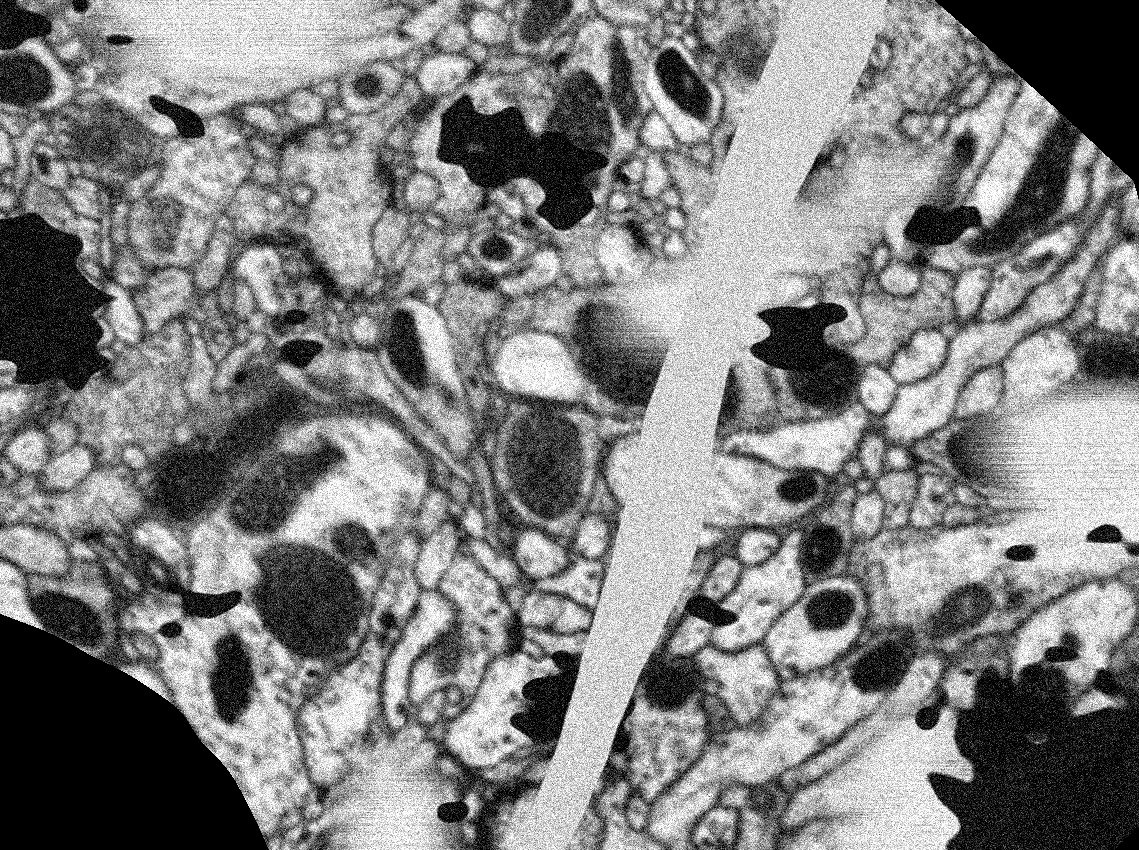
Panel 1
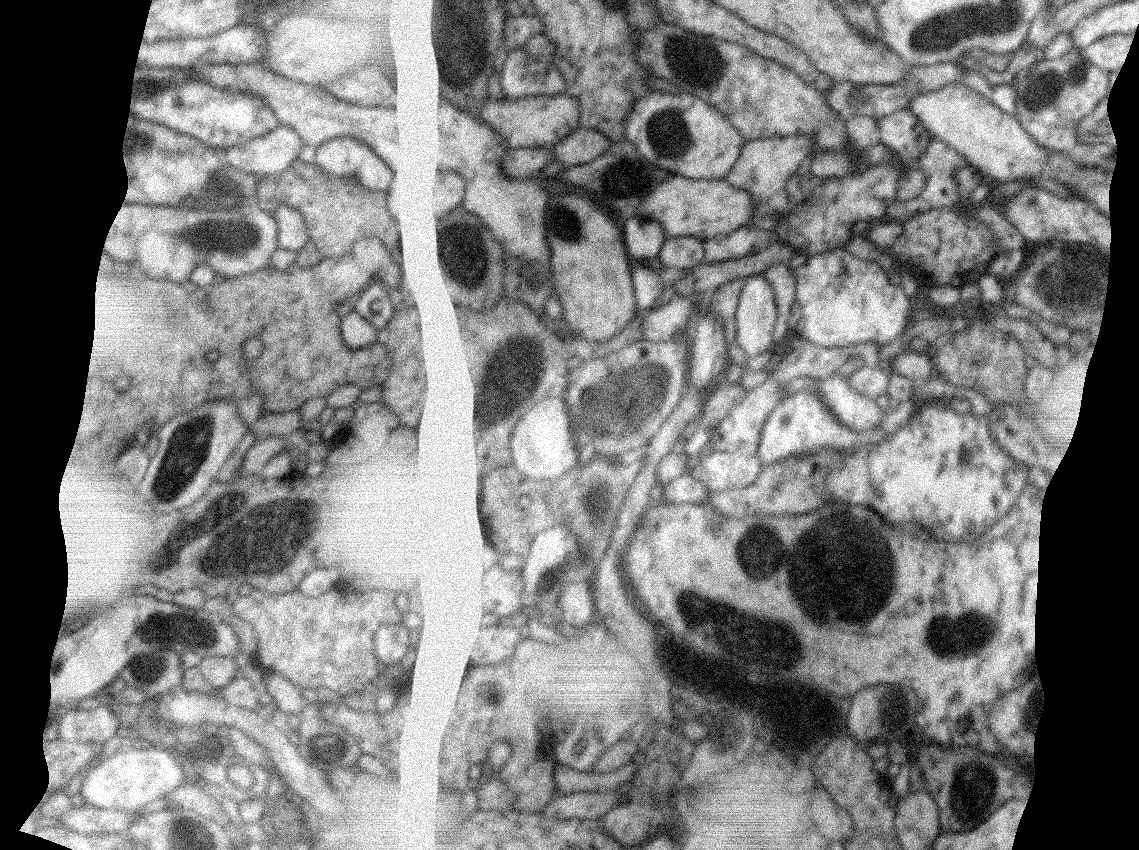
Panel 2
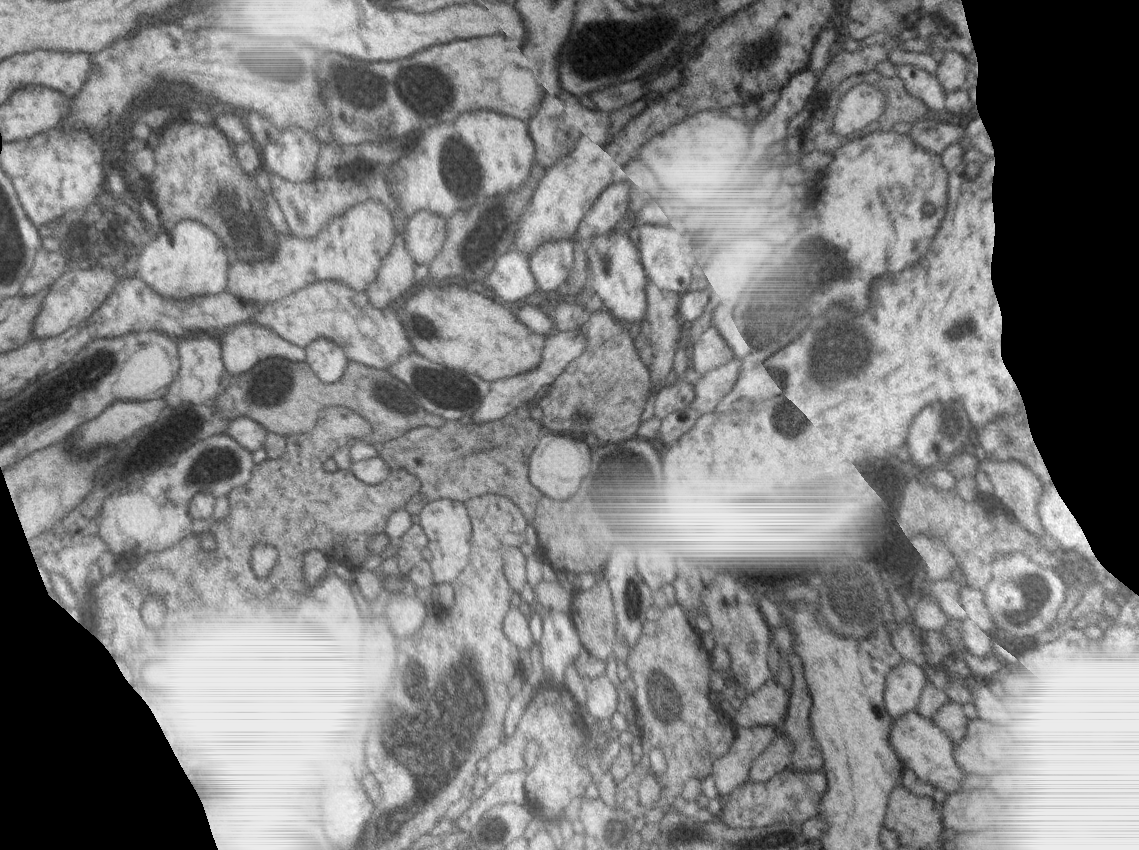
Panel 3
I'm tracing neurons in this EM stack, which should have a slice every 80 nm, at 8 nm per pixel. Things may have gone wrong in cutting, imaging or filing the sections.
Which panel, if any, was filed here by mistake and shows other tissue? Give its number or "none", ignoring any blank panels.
none

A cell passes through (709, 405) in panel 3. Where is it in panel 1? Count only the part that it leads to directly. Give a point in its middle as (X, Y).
(434, 559)

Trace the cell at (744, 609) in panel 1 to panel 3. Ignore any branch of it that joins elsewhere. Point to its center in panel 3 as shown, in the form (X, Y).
(564, 194)

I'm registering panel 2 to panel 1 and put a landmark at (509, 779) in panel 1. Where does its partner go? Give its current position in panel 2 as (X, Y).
(910, 272)

